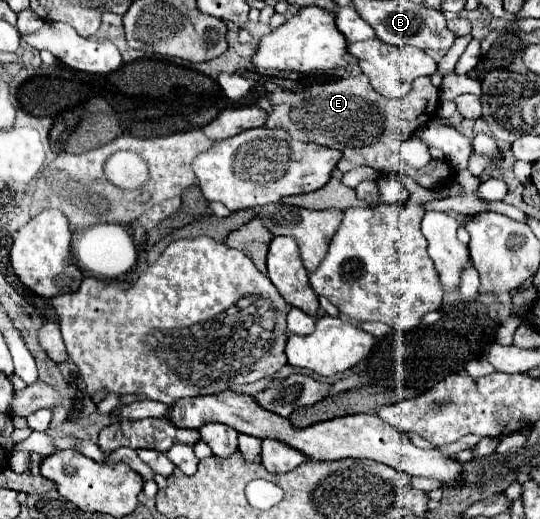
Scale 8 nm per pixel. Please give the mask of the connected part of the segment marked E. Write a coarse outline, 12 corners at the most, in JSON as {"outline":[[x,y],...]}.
{"outline":[[367,75],[267,95],[265,127],[359,165],[435,187],[449,163],[413,169],[399,143],[439,103],[429,77],[403,99]]}

